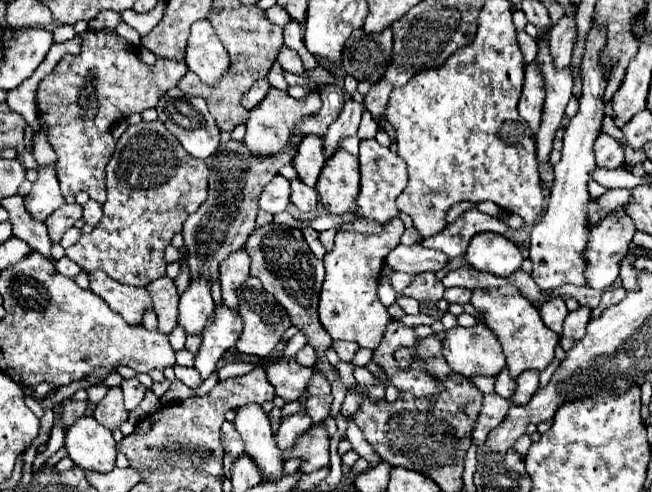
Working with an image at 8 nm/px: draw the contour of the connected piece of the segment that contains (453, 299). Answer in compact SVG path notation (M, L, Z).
M450 287L444 291L444 299L448 303L468 303L470 301L470 289L464 289L464 287Z

